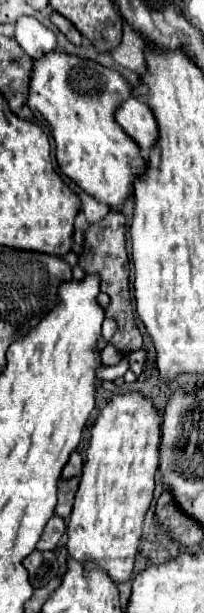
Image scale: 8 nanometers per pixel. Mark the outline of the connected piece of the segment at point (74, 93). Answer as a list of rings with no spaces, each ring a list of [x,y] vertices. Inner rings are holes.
[[[50,51],[32,63],[26,105],[50,125],[60,171],[112,209],[132,195],[132,185],[144,171],[140,147],[114,121],[116,107],[130,95],[132,89],[120,73],[76,55]]]

